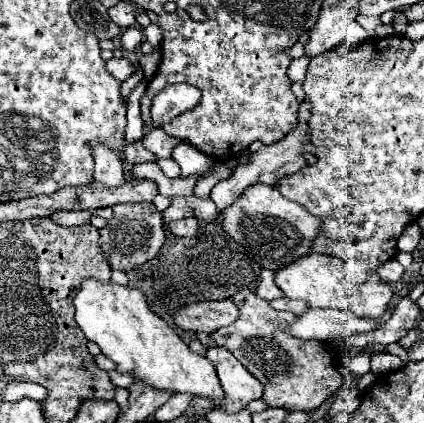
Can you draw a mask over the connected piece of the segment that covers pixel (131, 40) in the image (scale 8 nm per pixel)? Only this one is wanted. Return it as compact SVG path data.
M139 26L130 27L120 38L121 47L128 51L135 51L141 45L143 41L143 33L141 30L132 30L139 29Z

